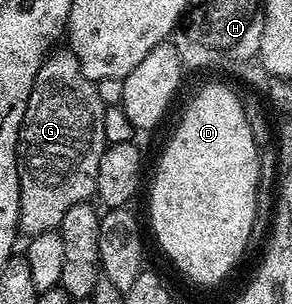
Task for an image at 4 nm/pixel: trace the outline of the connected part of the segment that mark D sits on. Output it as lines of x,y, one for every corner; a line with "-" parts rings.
207,86
187,106
179,127
171,134
167,147
159,154
159,163
155,166
155,179
151,182
151,230
159,241
159,246
171,257
171,262
187,278
200,282
203,286
211,286
219,282
239,262
239,257
247,250
251,242
251,233
257,221
257,192
259,191
259,149
253,140
253,132
249,128
247,113
243,110
242,97
234,94
227,86

